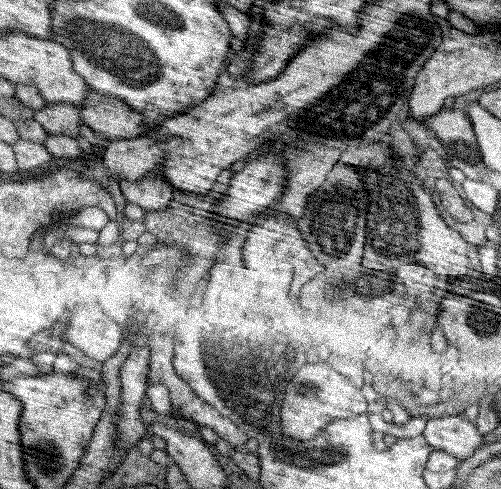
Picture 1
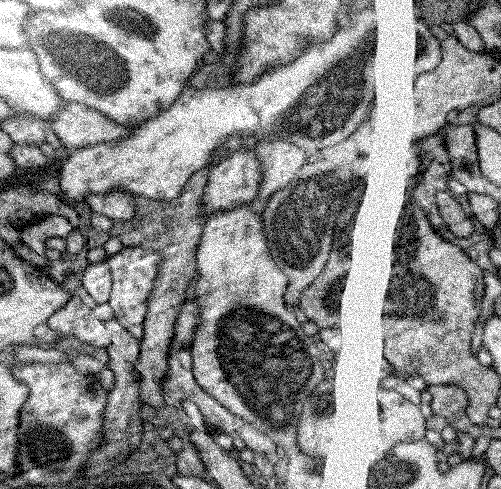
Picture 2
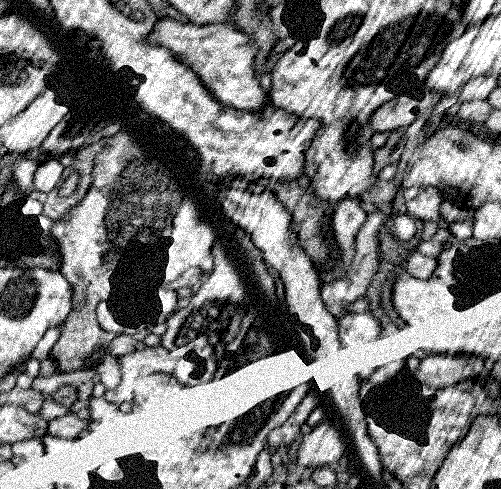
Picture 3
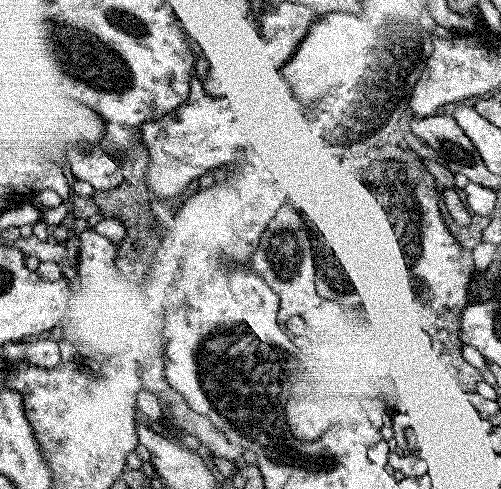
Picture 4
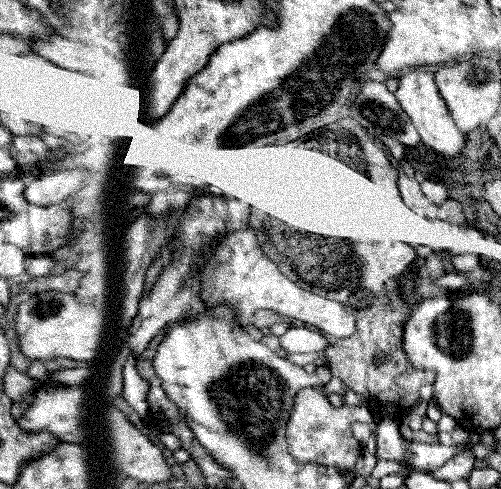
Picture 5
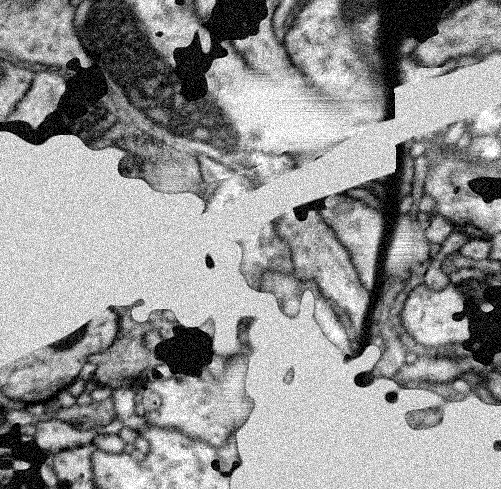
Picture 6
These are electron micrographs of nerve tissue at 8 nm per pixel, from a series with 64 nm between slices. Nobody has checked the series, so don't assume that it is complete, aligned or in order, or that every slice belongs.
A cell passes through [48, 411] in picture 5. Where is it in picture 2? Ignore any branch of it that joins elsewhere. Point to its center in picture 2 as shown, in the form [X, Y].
[58, 421]

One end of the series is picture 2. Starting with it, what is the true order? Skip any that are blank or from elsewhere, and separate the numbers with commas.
2, 1, 4, 3, 6, 5

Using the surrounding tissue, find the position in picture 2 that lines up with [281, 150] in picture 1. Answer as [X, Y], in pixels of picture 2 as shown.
[247, 157]

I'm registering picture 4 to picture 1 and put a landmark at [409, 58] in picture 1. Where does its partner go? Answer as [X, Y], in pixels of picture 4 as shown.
[403, 66]

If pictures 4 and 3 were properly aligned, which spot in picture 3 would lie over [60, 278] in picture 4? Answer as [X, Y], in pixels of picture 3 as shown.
[405, 276]

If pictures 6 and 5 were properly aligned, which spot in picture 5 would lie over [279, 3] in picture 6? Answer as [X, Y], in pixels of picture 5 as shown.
[175, 4]

